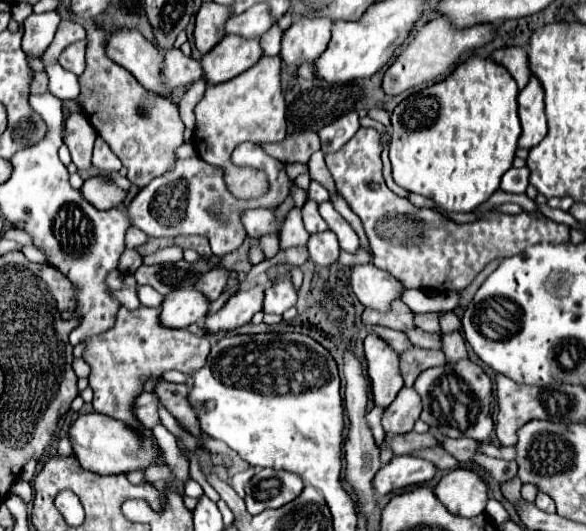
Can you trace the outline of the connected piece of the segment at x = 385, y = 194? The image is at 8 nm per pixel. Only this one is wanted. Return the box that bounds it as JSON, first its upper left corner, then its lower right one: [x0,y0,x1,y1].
[325,127,569,293]

